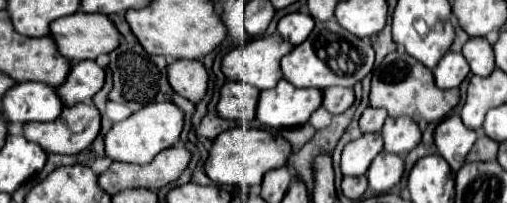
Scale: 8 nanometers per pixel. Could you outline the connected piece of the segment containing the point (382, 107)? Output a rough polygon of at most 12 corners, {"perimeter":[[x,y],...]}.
{"perimeter":[[396,50],[372,72],[362,134],[386,116],[440,122],[460,100]]}

